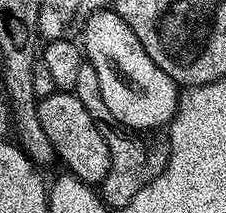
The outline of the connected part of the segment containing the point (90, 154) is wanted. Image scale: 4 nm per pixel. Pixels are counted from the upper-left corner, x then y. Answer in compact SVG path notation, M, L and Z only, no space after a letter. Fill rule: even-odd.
M56 90L49 97L38 100L39 120L49 137L49 141L55 147L55 154L61 160L68 172L76 175L81 181L92 185L102 184L103 179L109 173L111 158L109 157L109 145L105 137L101 137L101 129L89 117L85 105L70 91Z

